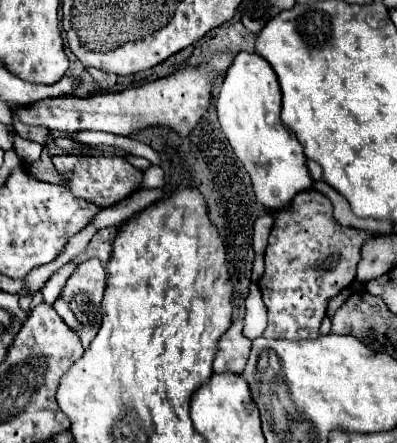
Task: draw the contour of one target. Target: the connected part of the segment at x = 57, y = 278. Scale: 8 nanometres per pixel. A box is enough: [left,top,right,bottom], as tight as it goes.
[40,259,76,305]

